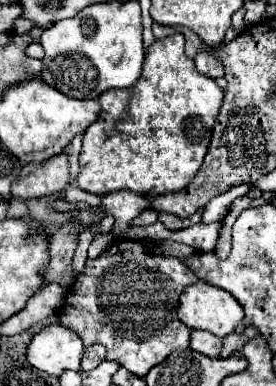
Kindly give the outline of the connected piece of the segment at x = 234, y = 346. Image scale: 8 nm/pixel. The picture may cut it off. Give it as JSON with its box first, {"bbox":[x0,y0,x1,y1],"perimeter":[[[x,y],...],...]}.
{"bbox":[220,331,250,357],"perimeter":[[[248,331],[244,333],[230,333],[222,339],[222,351],[220,351],[220,357],[230,357],[234,351],[240,351],[244,347],[244,343],[250,339]]]}

